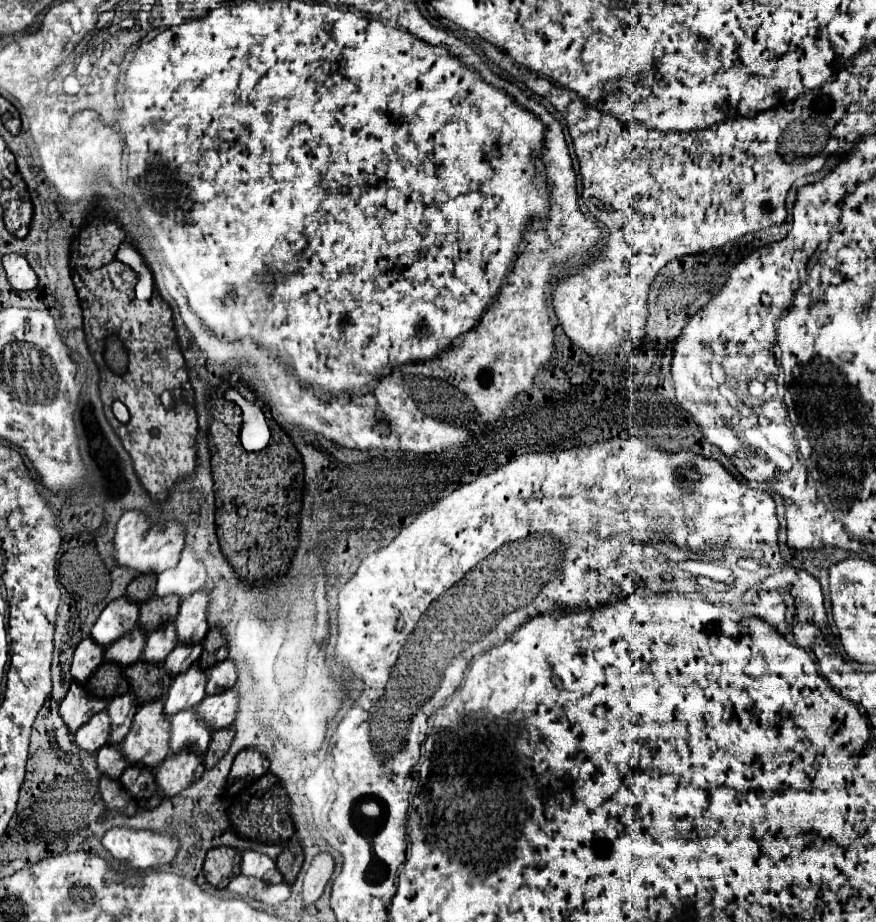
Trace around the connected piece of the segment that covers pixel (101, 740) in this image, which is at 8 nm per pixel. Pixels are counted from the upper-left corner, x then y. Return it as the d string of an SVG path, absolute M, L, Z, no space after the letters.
M102 710L94 714L78 732L76 732L76 746L86 750L88 754L96 754L106 742L108 742L108 730L110 730L110 718Z

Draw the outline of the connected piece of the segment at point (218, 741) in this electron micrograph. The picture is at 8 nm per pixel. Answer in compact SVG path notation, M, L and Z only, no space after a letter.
M226 728L226 730L220 730L220 732L212 734L210 746L204 754L204 766L206 768L214 768L218 764L218 760L228 752L228 748L232 744L232 736L234 736L232 732L234 732L232 728Z

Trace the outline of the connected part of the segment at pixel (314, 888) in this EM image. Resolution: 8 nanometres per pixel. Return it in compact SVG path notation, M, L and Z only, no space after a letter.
M322 852L314 858L312 866L306 872L304 888L302 888L302 900L304 900L306 906L314 904L322 896L324 886L332 876L332 870L334 870L334 860L330 858L330 854Z

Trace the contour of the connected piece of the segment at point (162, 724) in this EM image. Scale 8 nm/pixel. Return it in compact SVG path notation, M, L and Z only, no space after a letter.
M162 700L148 702L136 712L130 732L120 744L120 752L128 758L128 764L158 768L168 756L168 730Z

